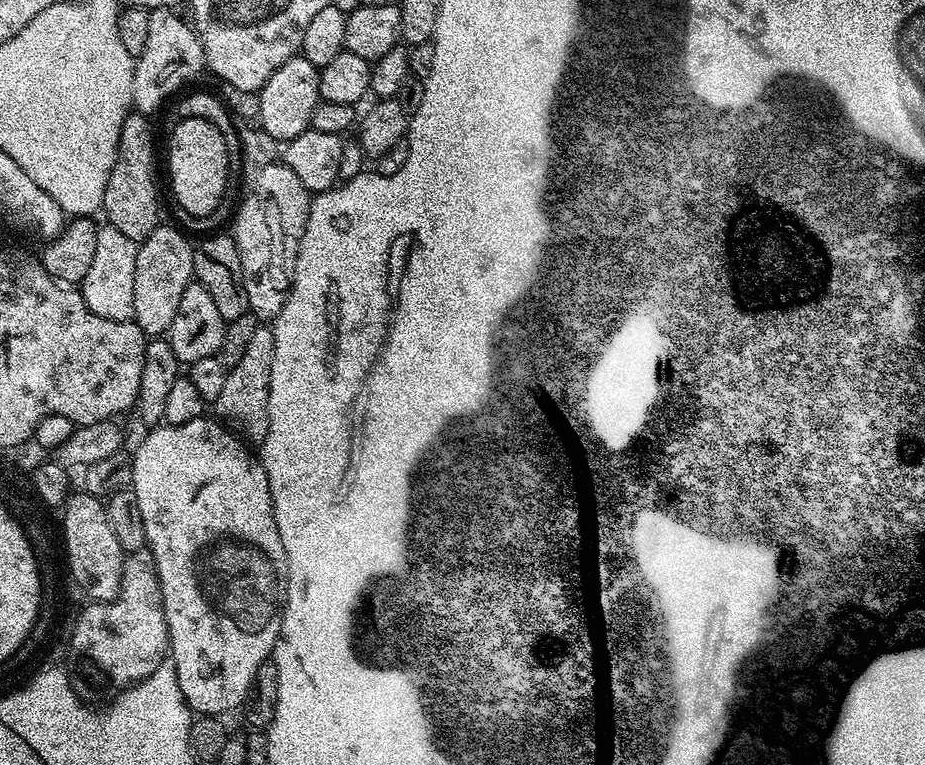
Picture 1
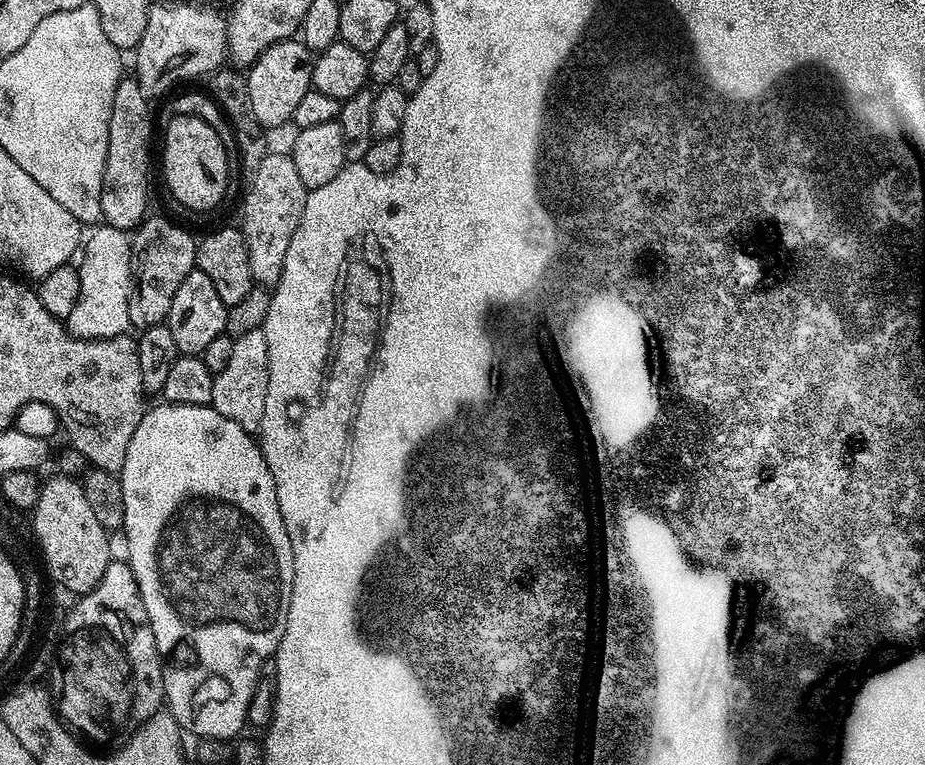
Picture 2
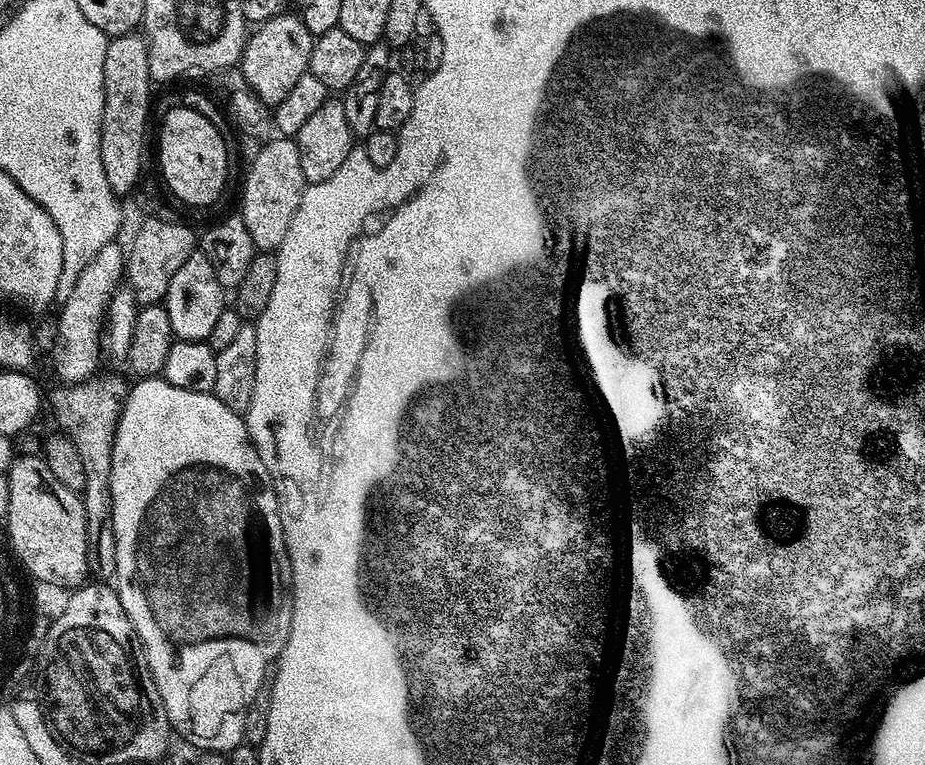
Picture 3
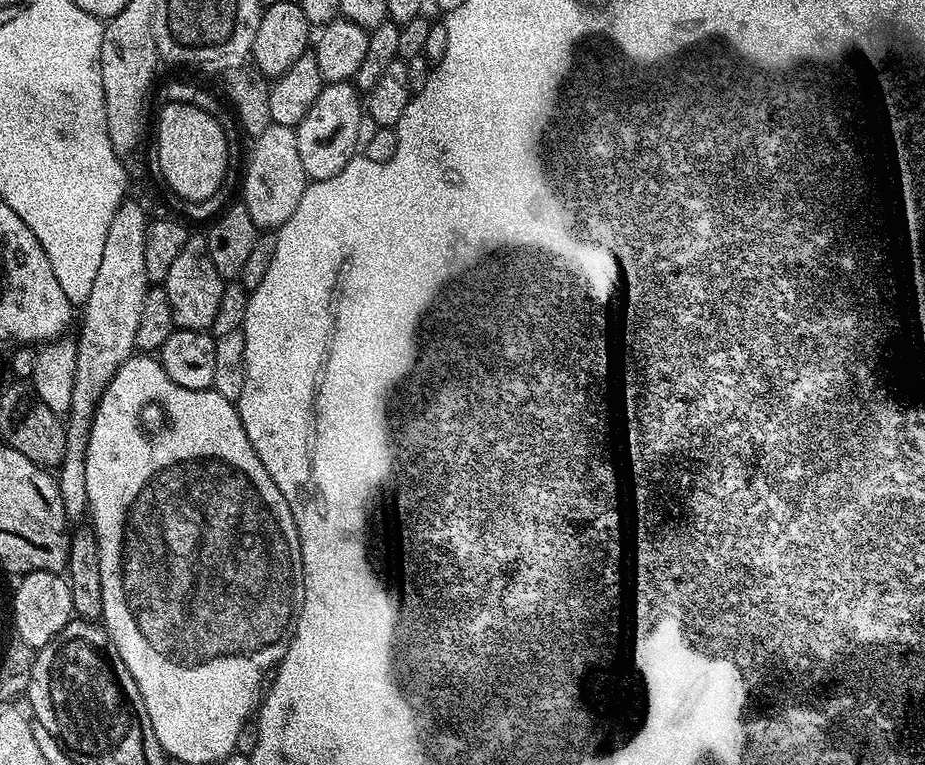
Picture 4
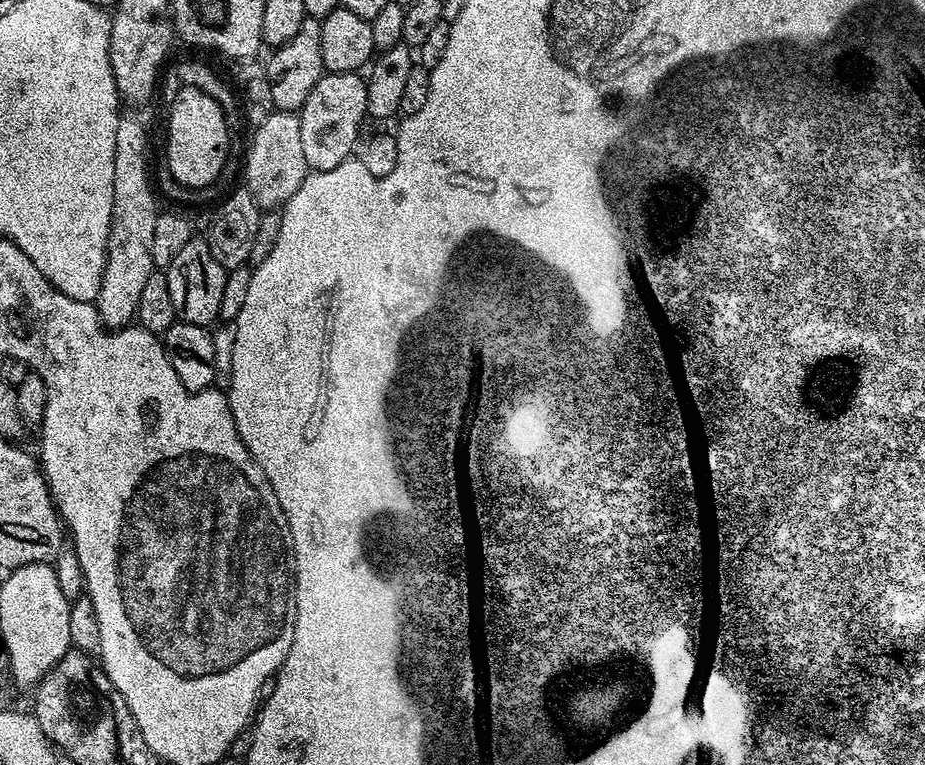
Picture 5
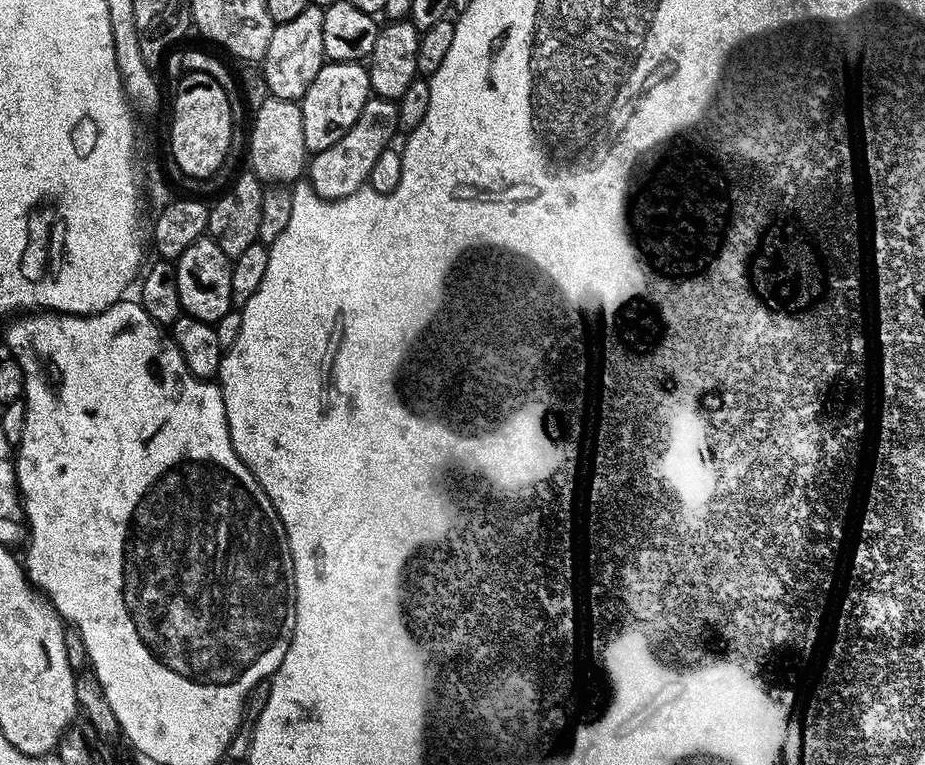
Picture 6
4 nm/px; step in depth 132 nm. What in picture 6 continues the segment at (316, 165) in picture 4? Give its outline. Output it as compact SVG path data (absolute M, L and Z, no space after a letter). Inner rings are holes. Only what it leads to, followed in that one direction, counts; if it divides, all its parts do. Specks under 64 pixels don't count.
M326 62L322 70L318 70L318 78L310 82L310 90L300 101L302 114L302 138L304 147L309 153L315 154L322 150L330 150L338 138L342 138L358 122L366 102L373 95L368 77L368 69L363 63Z

